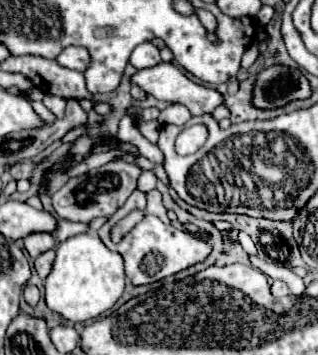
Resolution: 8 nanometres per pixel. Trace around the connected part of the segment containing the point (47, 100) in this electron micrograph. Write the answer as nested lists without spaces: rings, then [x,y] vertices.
[[[45,94],[43,104],[45,104],[45,106],[47,106],[57,118],[61,118],[61,108],[65,108],[65,100],[63,100],[63,98],[59,98],[59,96],[51,96],[51,94]]]

